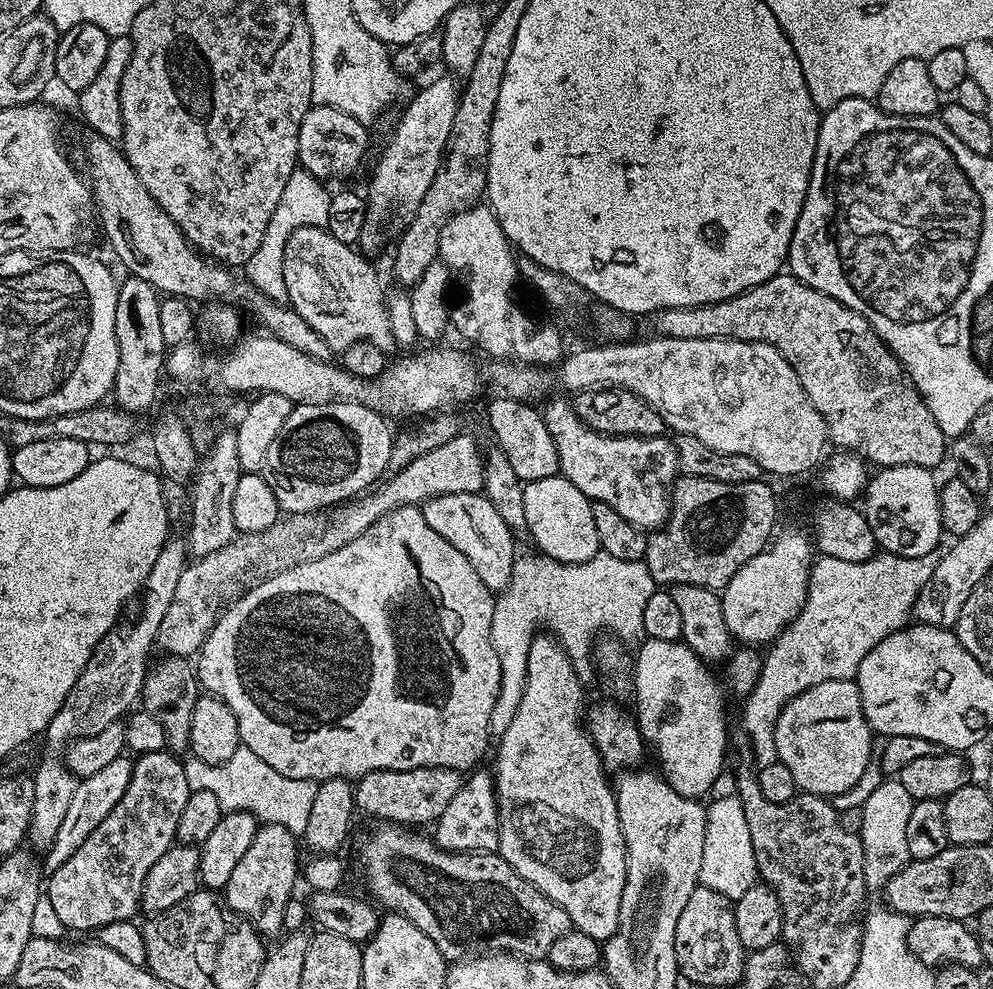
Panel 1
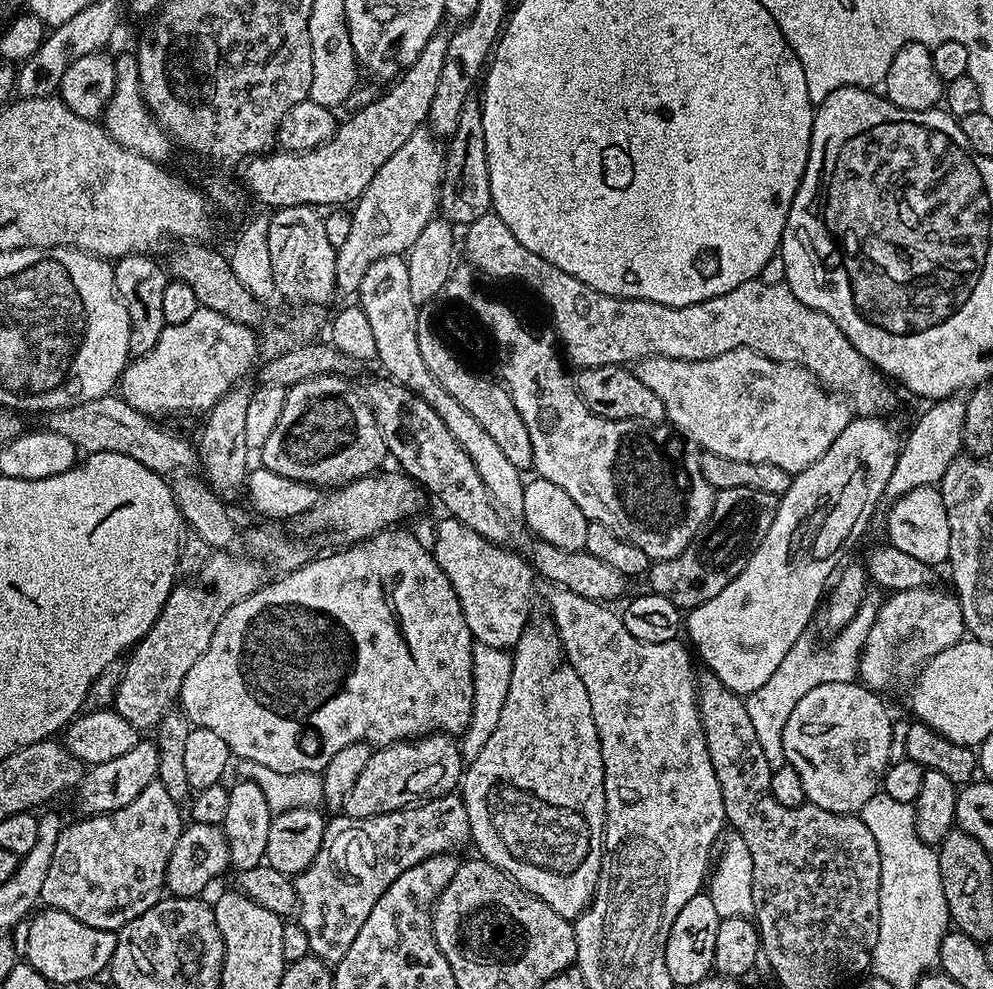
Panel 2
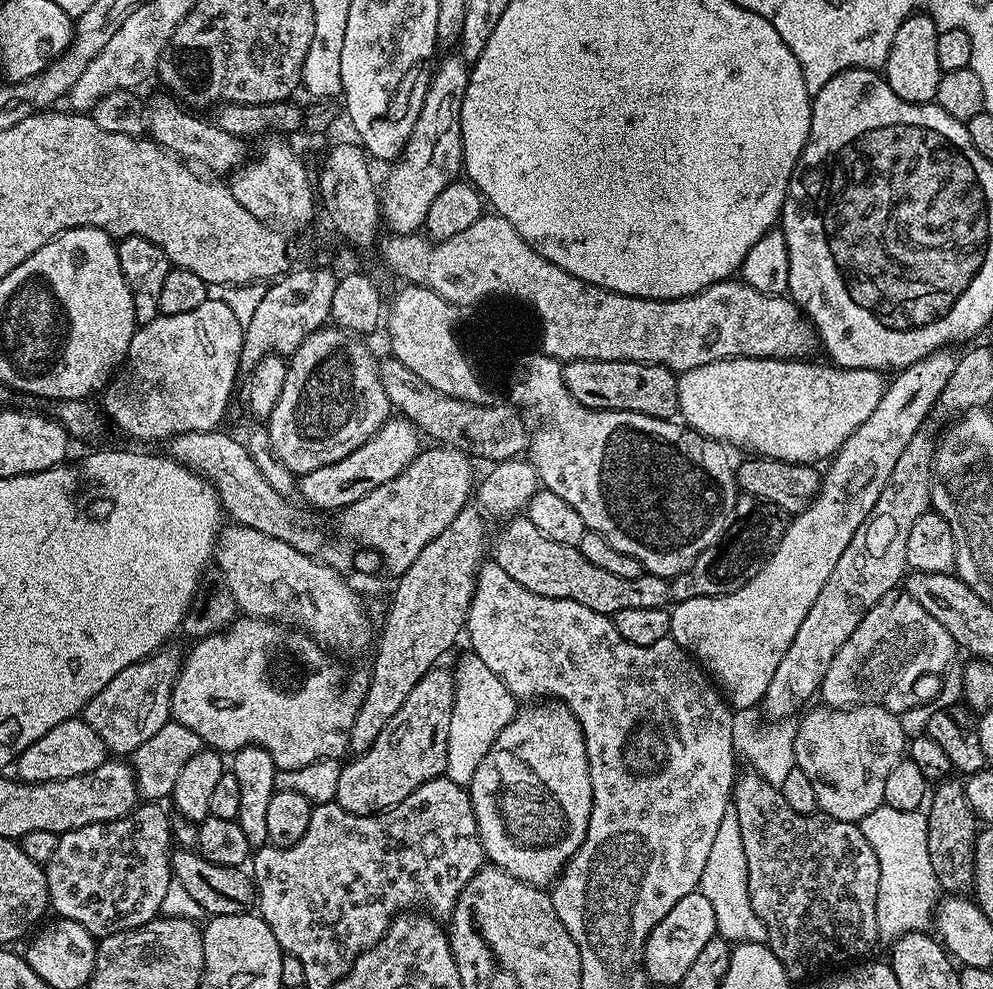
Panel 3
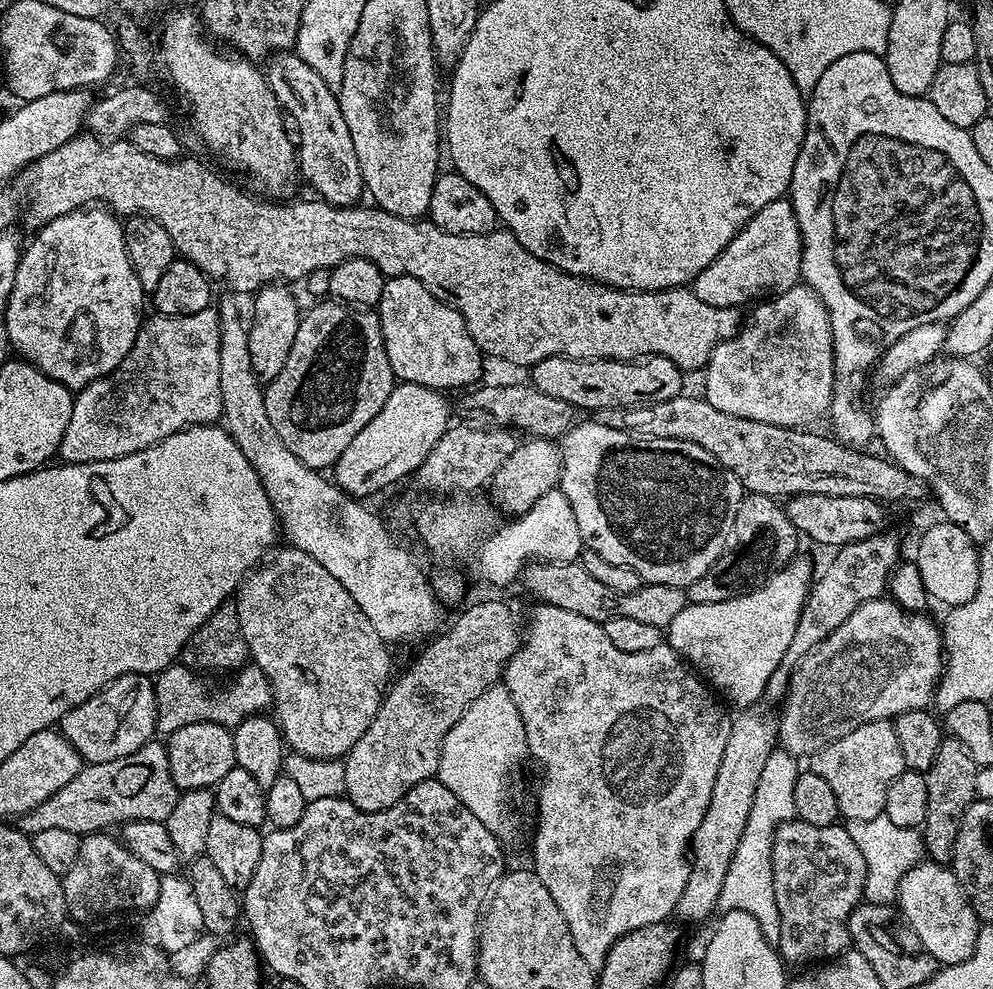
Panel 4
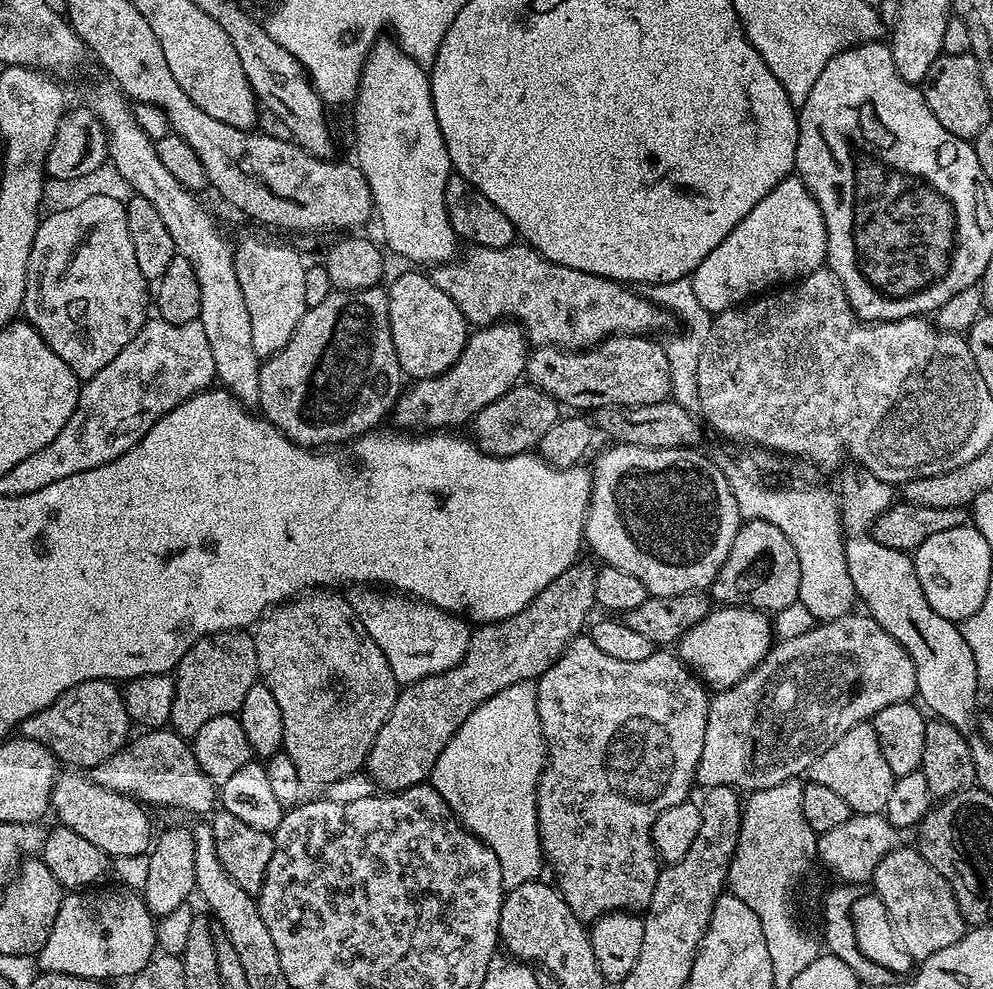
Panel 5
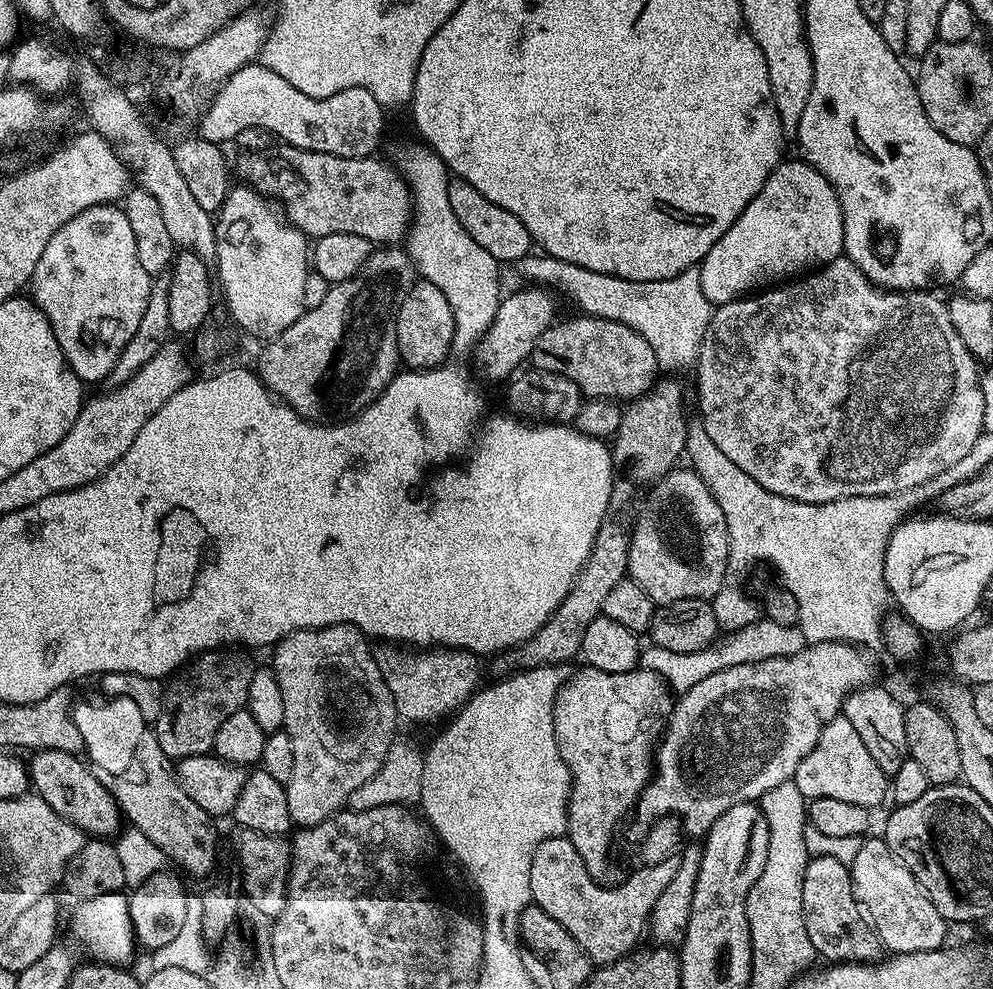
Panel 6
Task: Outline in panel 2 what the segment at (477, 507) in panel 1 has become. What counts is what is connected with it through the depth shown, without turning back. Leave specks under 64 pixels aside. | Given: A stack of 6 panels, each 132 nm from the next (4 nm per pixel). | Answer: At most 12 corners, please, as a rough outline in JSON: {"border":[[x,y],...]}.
{"border":[[444,518],[430,551],[473,641],[515,649],[527,559]]}

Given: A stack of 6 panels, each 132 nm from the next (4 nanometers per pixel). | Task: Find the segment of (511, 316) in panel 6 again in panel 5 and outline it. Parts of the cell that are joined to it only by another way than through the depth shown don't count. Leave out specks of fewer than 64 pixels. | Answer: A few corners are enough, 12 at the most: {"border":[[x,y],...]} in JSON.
{"border":[[515,322],[480,326],[458,362],[401,391],[400,430],[460,430],[524,376]]}

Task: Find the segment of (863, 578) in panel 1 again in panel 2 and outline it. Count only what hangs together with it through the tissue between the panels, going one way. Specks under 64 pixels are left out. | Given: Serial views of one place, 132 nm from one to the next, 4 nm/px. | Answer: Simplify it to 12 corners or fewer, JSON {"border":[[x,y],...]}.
{"border":[[877,601],[821,648],[794,642],[766,686],[746,698],[773,768],[782,730],[814,686],[857,679]]}

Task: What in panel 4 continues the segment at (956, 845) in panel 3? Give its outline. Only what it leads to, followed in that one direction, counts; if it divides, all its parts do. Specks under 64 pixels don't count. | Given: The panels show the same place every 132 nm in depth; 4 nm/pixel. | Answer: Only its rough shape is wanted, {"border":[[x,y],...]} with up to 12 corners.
{"border":[[941,739],[926,773],[922,839],[929,861],[951,861],[977,799],[962,742]]}

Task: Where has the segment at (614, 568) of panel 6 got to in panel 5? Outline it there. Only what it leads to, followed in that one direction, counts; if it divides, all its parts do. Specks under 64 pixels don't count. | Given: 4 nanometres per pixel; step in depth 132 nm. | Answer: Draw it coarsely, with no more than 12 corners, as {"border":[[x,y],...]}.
{"border":[[572,564],[450,670],[399,689],[368,751],[377,789],[425,783],[458,726],[537,681],[585,631],[596,568]]}

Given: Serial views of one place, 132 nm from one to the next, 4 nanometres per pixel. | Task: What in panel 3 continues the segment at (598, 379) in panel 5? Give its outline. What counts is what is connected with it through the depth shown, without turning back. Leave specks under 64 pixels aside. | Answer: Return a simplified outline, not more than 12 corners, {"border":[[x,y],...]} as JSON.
{"border":[[570,360],[566,390],[587,408],[667,420],[680,407],[663,364]]}

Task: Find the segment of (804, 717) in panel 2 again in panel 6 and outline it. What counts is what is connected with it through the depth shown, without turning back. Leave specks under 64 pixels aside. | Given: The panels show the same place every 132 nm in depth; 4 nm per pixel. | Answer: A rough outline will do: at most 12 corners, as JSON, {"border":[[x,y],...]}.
{"border":[[842,714],[795,777],[805,801],[875,809],[890,780]]}

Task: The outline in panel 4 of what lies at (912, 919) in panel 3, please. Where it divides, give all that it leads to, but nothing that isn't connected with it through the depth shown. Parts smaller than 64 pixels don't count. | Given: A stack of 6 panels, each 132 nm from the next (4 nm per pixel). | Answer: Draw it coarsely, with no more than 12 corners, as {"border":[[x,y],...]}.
{"border":[[885,816],[847,825],[866,858],[864,900],[891,905],[925,855]]}

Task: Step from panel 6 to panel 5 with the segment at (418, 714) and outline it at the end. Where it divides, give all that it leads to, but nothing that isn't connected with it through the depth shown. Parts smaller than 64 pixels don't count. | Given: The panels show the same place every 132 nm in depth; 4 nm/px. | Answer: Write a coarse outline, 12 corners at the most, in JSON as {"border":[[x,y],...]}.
{"border":[[372,586],[350,596],[397,685],[468,653],[463,616]]}

